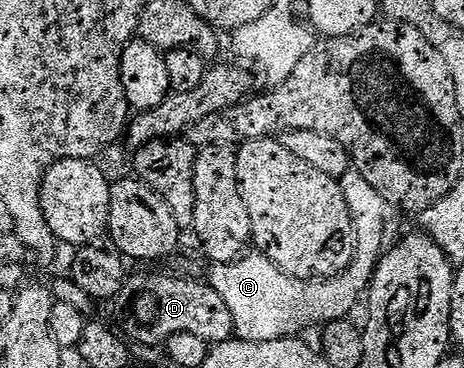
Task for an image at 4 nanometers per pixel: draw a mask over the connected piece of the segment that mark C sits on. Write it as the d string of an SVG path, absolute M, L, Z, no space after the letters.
M349 169L340 181L340 188L346 197L346 205L352 214L356 234L356 248L350 265L342 273L313 285L306 279L289 279L279 271L266 256L248 253L234 263L212 263L212 272L207 282L226 301L230 317L234 321L234 335L237 339L248 339L251 343L278 341L279 338L299 336L307 327L333 323L335 319L349 318L356 302L365 298L376 276L376 267L386 250L384 230L388 227L390 208L382 193L362 177L355 169Z

